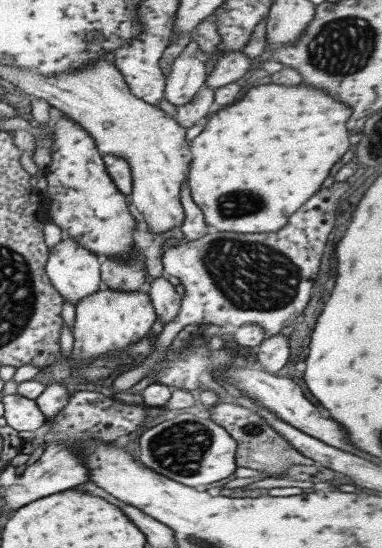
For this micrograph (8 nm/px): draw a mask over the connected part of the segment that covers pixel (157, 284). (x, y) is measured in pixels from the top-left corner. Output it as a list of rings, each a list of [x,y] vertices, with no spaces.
[[[166,275],[155,278],[149,287],[148,292],[150,293],[152,307],[156,316],[163,322],[164,326],[173,322],[181,311],[181,294],[169,282]]]

